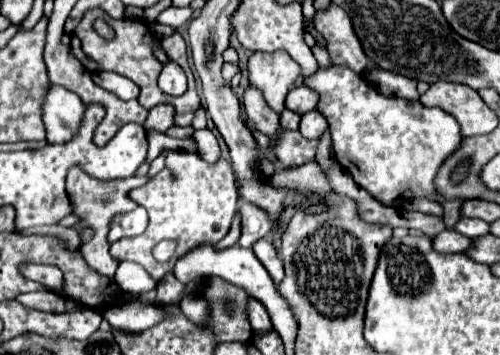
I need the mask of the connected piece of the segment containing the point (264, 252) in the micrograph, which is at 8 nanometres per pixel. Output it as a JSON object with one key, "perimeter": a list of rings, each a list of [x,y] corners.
{"perimeter":[[[259,240],[253,246],[253,252],[255,252],[255,256],[259,256],[259,262],[265,264],[269,276],[275,280],[275,286],[279,286],[285,274],[283,274],[283,262],[281,262],[275,246],[271,242],[267,242],[267,240]]]}

